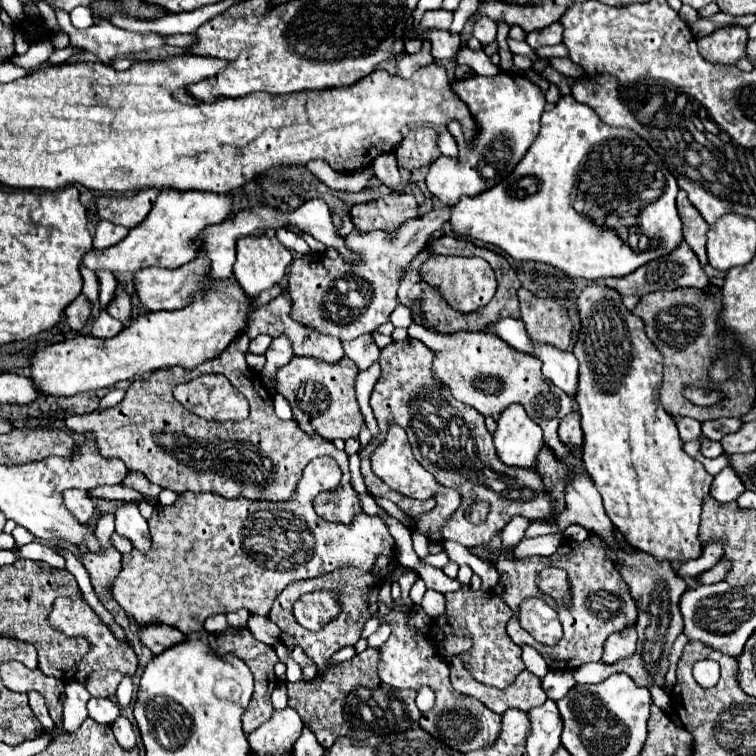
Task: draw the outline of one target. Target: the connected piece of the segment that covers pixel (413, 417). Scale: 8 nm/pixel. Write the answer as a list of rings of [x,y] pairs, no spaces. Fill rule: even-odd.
[[[407,338],[405,342],[391,342],[381,350],[381,378],[377,380],[371,394],[371,408],[379,422],[380,434],[370,440],[367,448],[358,452],[367,490],[373,496],[395,502],[405,514],[413,518],[427,514],[433,508],[433,500],[421,502],[405,498],[403,494],[383,484],[381,478],[375,476],[371,470],[371,453],[383,442],[389,426],[397,424],[407,432],[413,452],[417,452],[417,460],[437,478],[437,482],[455,488],[463,498],[459,510],[449,518],[447,526],[441,528],[443,540],[453,540],[467,548],[479,544],[483,546],[489,544],[513,516],[525,516],[529,520],[553,516],[553,506],[549,506],[549,496],[545,496],[545,488],[541,488],[541,478],[533,470],[515,468],[501,462],[493,448],[491,434],[485,428],[485,416],[481,416],[481,412],[477,412],[473,406],[457,402],[449,394],[449,388],[439,386],[439,380],[433,376],[431,370],[433,360],[435,354],[431,352],[431,348],[427,348],[421,340],[411,338]],[[473,500],[485,500],[491,504],[491,512],[483,526],[469,526],[469,522],[463,518],[463,510],[471,506]]]

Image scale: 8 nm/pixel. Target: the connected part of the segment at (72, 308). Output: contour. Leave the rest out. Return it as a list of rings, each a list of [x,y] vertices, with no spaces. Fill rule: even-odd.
[[[79,296],[77,300],[73,300],[67,308],[65,308],[65,316],[67,316],[67,322],[69,326],[75,330],[75,332],[81,332],[83,326],[87,324],[89,316],[91,316],[91,304]]]

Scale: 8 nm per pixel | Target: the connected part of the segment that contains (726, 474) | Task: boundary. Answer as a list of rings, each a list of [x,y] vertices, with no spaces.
[[[729,466],[725,470],[721,470],[713,484],[711,484],[711,496],[719,502],[731,502],[731,500],[737,500],[741,494],[745,492],[745,486],[743,486],[743,480],[739,478],[739,474]]]

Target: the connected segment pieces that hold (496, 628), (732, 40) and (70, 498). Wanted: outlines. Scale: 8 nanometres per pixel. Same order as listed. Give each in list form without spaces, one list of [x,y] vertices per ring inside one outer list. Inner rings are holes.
[[[459,590],[445,594],[447,608],[441,616],[433,618],[433,624],[443,630],[443,636],[469,636],[471,648],[457,654],[457,658],[463,662],[463,666],[471,672],[471,676],[485,684],[499,690],[505,690],[515,682],[515,678],[525,670],[525,664],[521,660],[521,648],[511,642],[505,626],[509,618],[513,616],[511,608],[497,596],[487,592],[471,592],[471,590]]]
[[[725,26],[709,36],[697,38],[699,52],[705,60],[735,64],[737,58],[747,54],[747,28],[741,26]]]
[[[71,488],[63,492],[63,504],[67,506],[67,510],[77,518],[77,522],[85,524],[89,522],[89,518],[93,516],[93,500],[89,498],[89,494],[85,490],[79,488]]]

